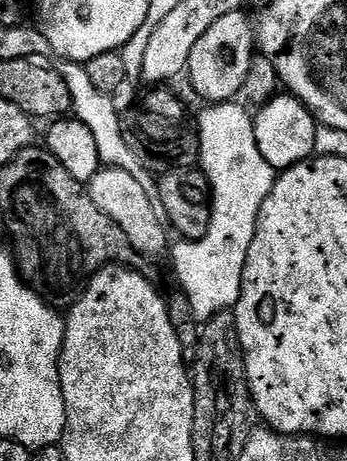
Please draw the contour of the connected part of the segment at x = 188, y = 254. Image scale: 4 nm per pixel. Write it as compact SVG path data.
M224 101L221 103L211 103L204 106L204 109L200 115L197 115L197 126L199 129L199 162L198 166L201 168L204 175L207 177L207 183L211 186L211 224L209 229L205 233L205 237L196 239L194 241L180 242L180 247L172 246L169 251L171 255L171 263L175 266L175 275L179 278L178 286L189 297L189 305L193 305L193 313L196 320L206 321L214 317L217 313L222 311L232 310L235 306L235 302L239 299L241 293L241 281L243 280L243 274L245 273L245 261L249 257L249 245L253 245L253 237L255 236L255 226L259 220L259 214L261 213L261 205L265 201L265 197L271 195L271 190L275 184L277 178L277 172L269 165L269 161L265 161L265 157L261 157L261 149L257 149L257 137L255 136L255 120L252 112L248 108L240 105L235 101Z

